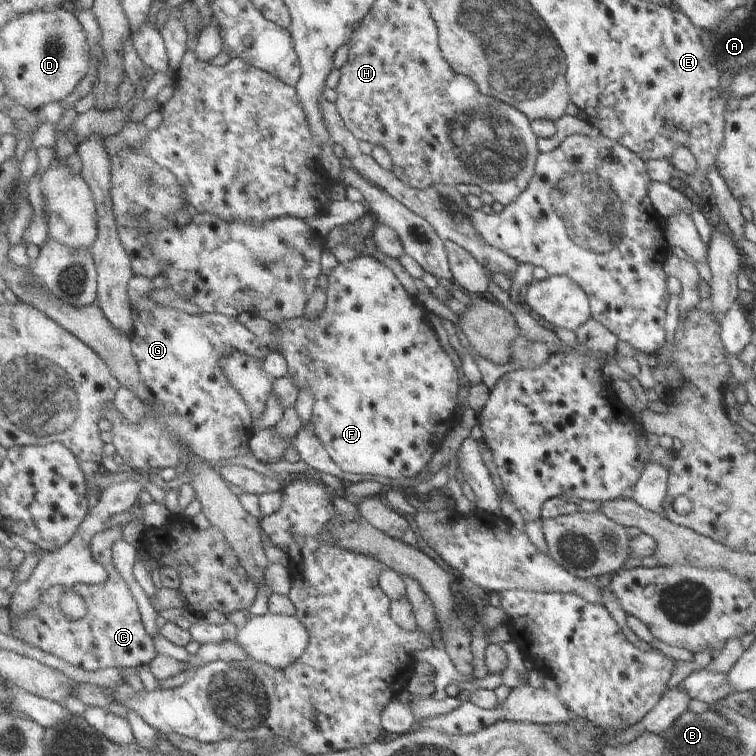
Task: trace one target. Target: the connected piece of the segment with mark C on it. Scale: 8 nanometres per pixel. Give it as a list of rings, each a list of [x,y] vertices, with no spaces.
[[[117,525],[109,532],[99,532],[91,542],[93,558],[105,567],[108,578],[103,584],[81,582],[75,585],[77,594],[81,594],[87,604],[87,614],[81,620],[71,620],[61,610],[65,585],[55,585],[41,596],[41,604],[35,610],[35,616],[21,614],[17,620],[13,620],[9,634],[30,645],[28,649],[35,648],[43,653],[52,654],[71,666],[79,666],[89,672],[105,668],[120,669],[138,661],[144,661],[149,665],[158,655],[157,648],[153,644],[153,638],[145,632],[139,606],[129,586],[113,565],[111,556],[111,546],[122,540],[123,527]]]

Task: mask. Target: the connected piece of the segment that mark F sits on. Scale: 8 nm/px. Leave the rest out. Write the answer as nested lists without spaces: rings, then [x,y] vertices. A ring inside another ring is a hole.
[[[358,254],[345,263],[338,263],[335,270],[329,272],[328,284],[327,308],[319,318],[308,319],[302,316],[276,323],[276,350],[288,365],[288,372],[285,375],[293,380],[298,390],[310,390],[313,394],[314,406],[310,421],[313,423],[314,433],[340,470],[361,474],[363,477],[371,474],[371,476],[383,476],[393,480],[419,476],[429,466],[433,454],[439,450],[441,442],[455,425],[457,396],[459,396],[459,374],[456,368],[458,361],[449,358],[449,354],[441,347],[441,342],[427,318],[427,310],[416,301],[415,297],[407,294],[407,290],[397,280],[397,276],[385,266],[385,263],[369,255]]]

